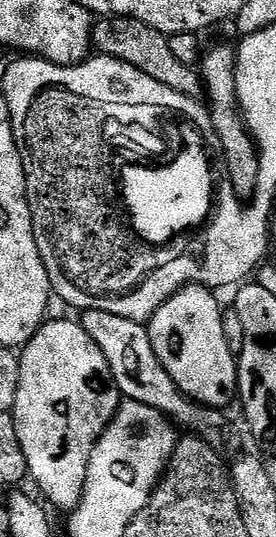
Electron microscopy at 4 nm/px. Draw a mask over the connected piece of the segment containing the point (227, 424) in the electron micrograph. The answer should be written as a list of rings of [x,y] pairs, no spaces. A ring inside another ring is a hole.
[[[90,309],[79,317],[79,324],[90,334],[92,341],[102,350],[108,363],[108,374],[115,391],[121,392],[124,400],[142,402],[163,416],[169,417],[173,425],[179,426],[185,433],[198,437],[211,448],[224,450],[228,444],[228,435],[232,432],[232,424],[219,408],[210,408],[188,399],[175,382],[166,374],[166,370],[158,362],[154,354],[154,346],[148,337],[147,327],[138,321],[118,317],[117,314],[106,313],[105,310]]]

